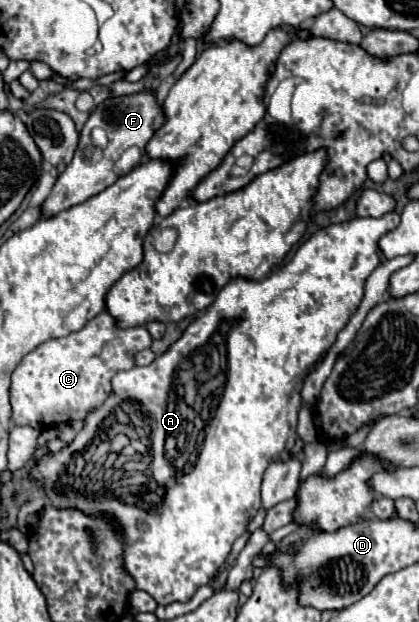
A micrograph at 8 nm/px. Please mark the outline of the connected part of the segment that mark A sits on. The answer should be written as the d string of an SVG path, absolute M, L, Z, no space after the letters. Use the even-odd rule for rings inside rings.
M396 211L386 213L380 219L352 219L338 225L328 225L320 231L316 231L308 241L304 241L294 257L282 265L278 271L274 271L264 281L248 281L248 279L234 279L230 281L216 297L212 307L206 309L204 315L200 315L186 331L184 335L162 355L156 357L154 363L146 367L132 367L128 371L120 371L112 379L112 395L104 401L104 405L86 417L86 427L80 431L80 435L70 443L70 447L62 449L56 455L44 455L38 459L38 463L30 469L32 477L42 481L42 489L52 505L64 509L84 509L84 513L112 513L116 521L120 521L120 533L124 533L126 551L124 551L124 565L128 573L134 577L136 587L150 593L158 605L168 605L174 601L190 601L192 595L202 587L208 585L218 569L226 563L234 541L248 529L250 519L258 513L262 507L260 501L260 483L266 467L276 461L286 461L290 457L290 449L296 441L296 423L298 423L298 411L302 405L300 387L304 383L304 377L308 371L326 355L326 351L336 341L338 331L346 325L350 315L360 305L360 299L364 295L364 281L366 277L380 265L380 255L376 249L378 239L396 229L400 223L400 215ZM114 441L122 441L122 449L114 449Z

